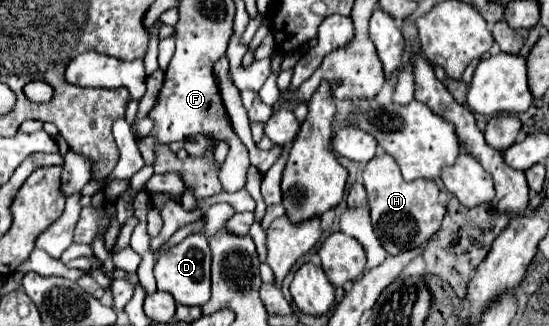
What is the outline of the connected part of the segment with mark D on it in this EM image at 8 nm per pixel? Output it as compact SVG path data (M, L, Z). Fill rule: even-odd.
M202 233L188 235L182 243L170 247L154 265L154 277L160 291L172 293L176 303L204 305L210 299L210 245Z

